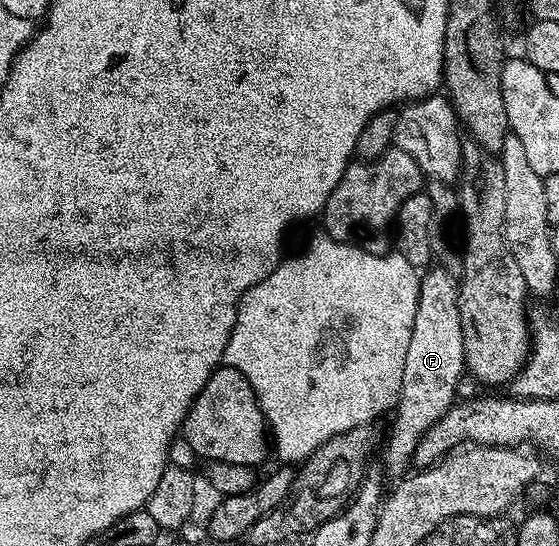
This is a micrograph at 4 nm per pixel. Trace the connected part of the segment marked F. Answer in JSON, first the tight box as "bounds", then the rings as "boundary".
{"bounds":[385,268,466,476],"boundary":[[[429,268],[421,274],[419,304],[415,312],[415,324],[411,328],[411,344],[407,344],[407,361],[403,364],[403,388],[392,415],[393,427],[385,442],[385,466],[391,473],[401,476],[410,469],[413,453],[430,428],[458,401],[457,386],[466,377],[465,353],[463,352],[463,328],[457,299],[458,279],[444,268]]]}

